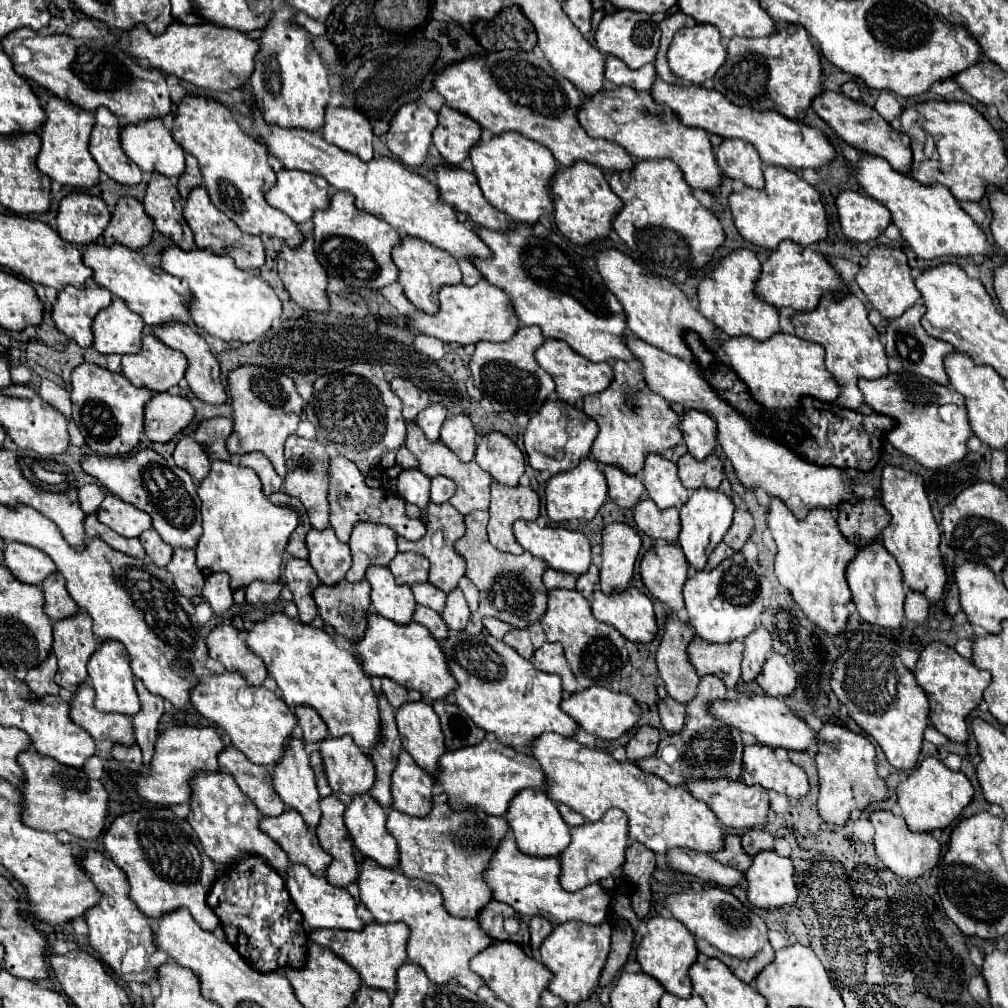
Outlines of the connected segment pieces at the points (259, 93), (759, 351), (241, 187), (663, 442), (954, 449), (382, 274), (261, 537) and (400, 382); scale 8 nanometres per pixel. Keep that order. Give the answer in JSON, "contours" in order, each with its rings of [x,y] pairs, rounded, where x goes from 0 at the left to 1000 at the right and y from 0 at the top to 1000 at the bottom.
{"contours":[[[[277,8],[261,30],[255,65],[249,75],[253,103],[265,123],[279,127],[299,127],[313,131],[320,125],[322,105],[326,101],[326,75],[316,54],[311,50],[309,34],[291,24],[291,10]]],[[[773,329],[759,339],[743,333],[723,335],[717,339],[717,347],[723,363],[741,381],[747,397],[767,411],[789,411],[799,393],[828,399],[834,391],[828,375],[818,367],[818,347],[813,341]]],[[[184,95],[174,109],[172,139],[176,139],[184,151],[197,159],[209,200],[241,230],[279,236],[283,242],[287,242],[287,246],[299,244],[303,234],[299,232],[297,224],[285,212],[263,200],[263,190],[273,181],[273,171],[265,161],[267,149],[239,129],[225,105],[205,97]]],[[[610,359],[610,377],[596,389],[578,397],[578,409],[594,421],[594,433],[588,438],[586,450],[592,458],[614,462],[620,470],[630,472],[638,466],[642,450],[656,450],[670,444],[678,433],[672,427],[672,411],[664,405],[660,395],[648,391],[634,367],[622,359]]],[[[892,369],[872,377],[852,377],[852,387],[858,393],[860,403],[868,409],[878,411],[890,419],[880,431],[880,438],[886,440],[898,452],[904,452],[918,464],[943,462],[957,454],[959,437],[963,435],[963,423],[959,417],[957,395],[939,383],[928,381],[916,373]]],[[[334,190],[328,196],[324,208],[316,208],[311,214],[313,220],[313,250],[330,276],[340,278],[350,286],[370,286],[378,288],[394,278],[394,264],[388,258],[388,248],[400,240],[400,234],[388,226],[382,218],[354,208],[350,194],[346,190]]],[[[219,456],[209,460],[209,468],[195,482],[195,490],[201,498],[201,532],[193,544],[195,562],[227,569],[231,585],[245,583],[251,575],[277,577],[287,530],[297,520],[293,506],[269,500],[251,466]]],[[[390,375],[388,377],[388,387],[398,395],[400,399],[400,415],[404,419],[410,419],[414,415],[414,411],[418,407],[422,407],[422,403],[426,401],[426,393],[424,389],[416,387],[414,383],[410,383],[406,377],[400,375]]]]}

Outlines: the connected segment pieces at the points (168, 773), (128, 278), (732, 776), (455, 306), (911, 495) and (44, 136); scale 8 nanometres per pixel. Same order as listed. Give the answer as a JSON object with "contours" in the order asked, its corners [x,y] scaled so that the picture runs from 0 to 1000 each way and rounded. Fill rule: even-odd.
{"contours":[[[[174,720],[164,728],[158,728],[154,738],[154,750],[150,756],[150,766],[142,762],[142,770],[132,770],[132,782],[136,788],[154,798],[182,798],[189,792],[189,772],[197,766],[217,766],[215,750],[223,744],[223,738],[213,722],[188,722]]],[[[88,242],[84,244],[82,250],[82,260],[94,270],[94,278],[110,288],[114,294],[122,296],[126,304],[140,312],[144,315],[144,321],[154,325],[170,319],[180,319],[180,321],[191,321],[191,315],[188,312],[188,300],[191,298],[191,290],[188,284],[184,284],[182,278],[166,272],[162,266],[152,264],[148,266],[142,258],[142,254],[134,248],[128,248],[120,242],[112,244],[102,244],[102,242]]],[[[699,671],[693,677],[693,687],[689,694],[682,698],[682,712],[680,720],[674,728],[660,728],[654,740],[654,746],[646,752],[634,754],[634,762],[646,768],[652,768],[666,780],[680,780],[682,774],[695,774],[695,772],[723,772],[723,774],[733,774],[735,770],[735,748],[737,748],[737,734],[735,726],[719,720],[715,714],[707,712],[703,708],[703,696],[723,692],[723,685],[711,671]],[[660,740],[670,740],[674,746],[674,752],[668,758],[660,758],[656,754],[656,742]]],[[[477,278],[471,284],[451,282],[451,284],[439,284],[436,290],[436,310],[432,313],[426,313],[422,310],[412,310],[410,315],[402,315],[402,323],[410,325],[416,331],[426,331],[430,335],[436,335],[443,341],[471,341],[477,337],[485,339],[501,339],[515,327],[515,315],[507,304],[505,294],[485,280]]],[[[878,462],[874,484],[876,484],[876,502],[884,510],[884,520],[876,526],[876,542],[888,552],[890,560],[894,562],[898,581],[906,587],[914,587],[922,595],[922,599],[928,599],[936,591],[939,567],[936,550],[932,546],[934,526],[926,514],[916,484],[916,474],[898,468],[890,462]]],[[[53,95],[47,105],[47,121],[41,125],[41,151],[37,157],[37,167],[61,185],[70,187],[90,187],[100,181],[100,169],[88,153],[88,133],[94,123],[94,115],[84,111],[66,99]]]]}

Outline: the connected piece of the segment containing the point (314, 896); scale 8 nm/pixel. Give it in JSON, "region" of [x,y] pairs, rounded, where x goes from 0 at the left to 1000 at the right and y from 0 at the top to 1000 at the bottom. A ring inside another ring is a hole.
{"region":[[[291,857],[283,873],[285,873],[285,883],[289,887],[293,901],[301,907],[301,913],[309,923],[322,923],[322,921],[324,923],[360,923],[362,921],[360,913],[352,905],[354,897],[350,889],[342,881],[328,879],[322,871],[309,867],[299,857]]]}

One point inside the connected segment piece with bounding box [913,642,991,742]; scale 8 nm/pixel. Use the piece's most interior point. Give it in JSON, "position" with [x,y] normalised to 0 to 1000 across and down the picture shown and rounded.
{"position":[947,682]}

